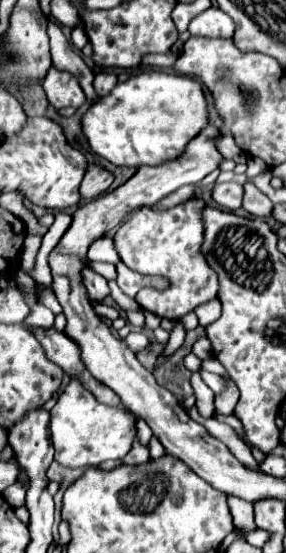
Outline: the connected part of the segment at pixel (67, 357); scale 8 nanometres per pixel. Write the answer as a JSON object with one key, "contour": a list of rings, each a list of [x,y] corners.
{"contour":[[[29,328],[29,330],[41,342],[47,358],[59,364],[65,374],[69,374],[71,378],[77,378],[83,384],[83,388],[97,398],[97,402],[107,406],[121,406],[121,400],[117,398],[117,394],[113,394],[109,386],[103,386],[101,382],[97,382],[97,378],[91,376],[87,366],[83,364],[81,348],[77,346],[75,340],[71,340],[65,332],[59,332],[55,328]]]}

